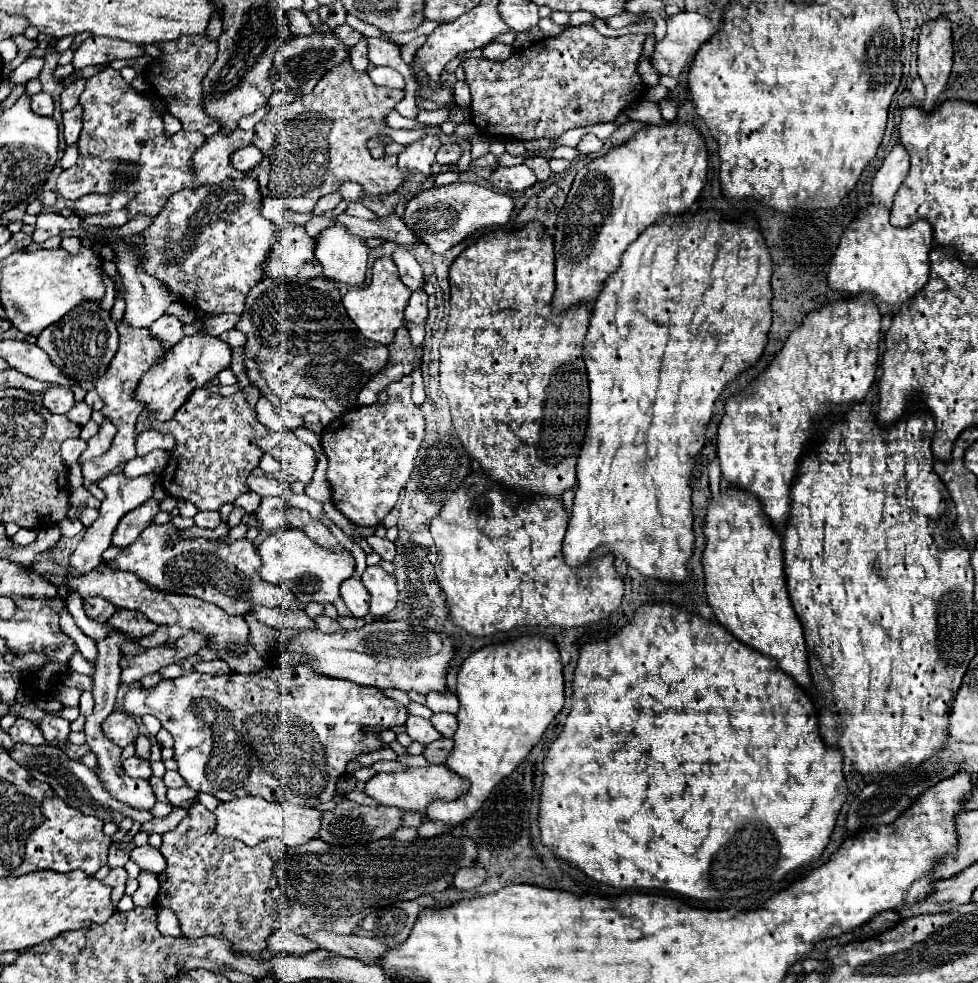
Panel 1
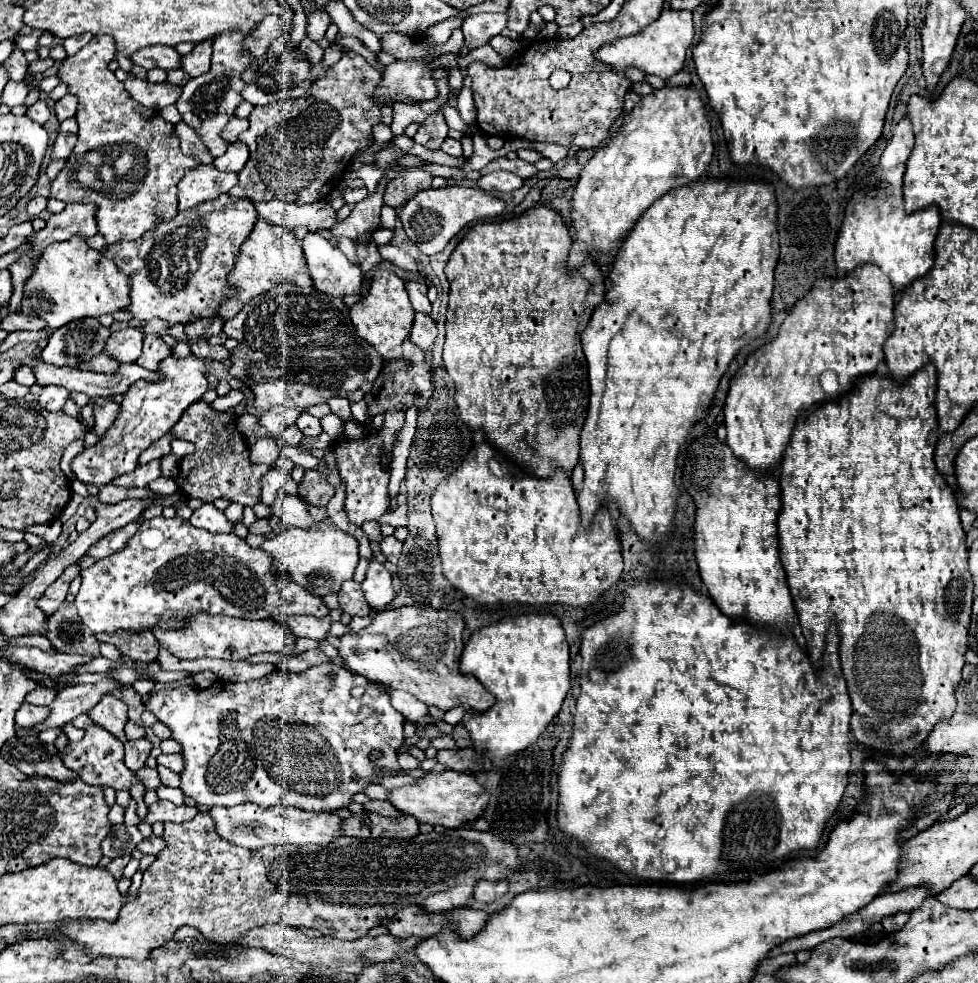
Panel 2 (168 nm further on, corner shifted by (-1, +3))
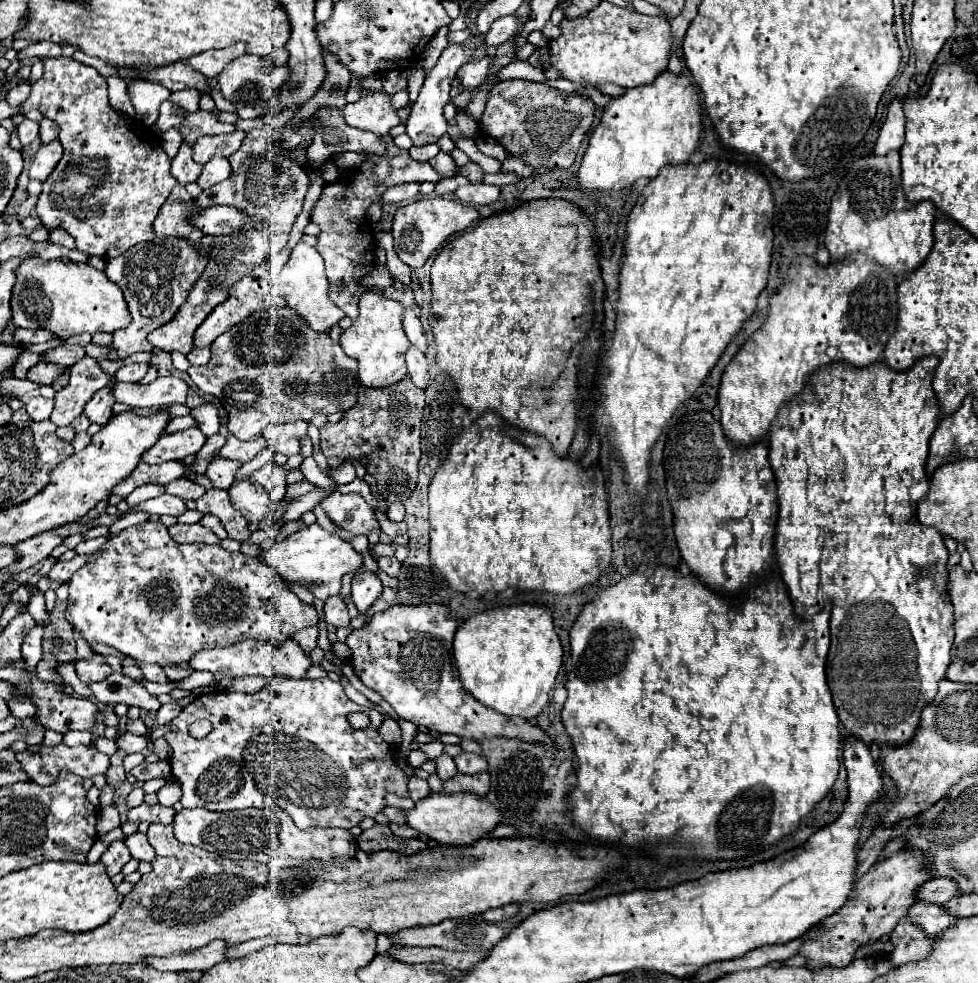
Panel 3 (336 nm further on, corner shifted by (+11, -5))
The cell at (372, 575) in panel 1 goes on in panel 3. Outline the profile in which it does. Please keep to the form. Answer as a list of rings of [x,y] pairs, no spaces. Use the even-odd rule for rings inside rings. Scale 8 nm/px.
[[[359,570],[353,574],[351,580],[351,600],[355,602],[357,610],[361,614],[365,614],[365,610],[381,596],[381,580],[377,578],[377,574],[367,572],[367,570]]]

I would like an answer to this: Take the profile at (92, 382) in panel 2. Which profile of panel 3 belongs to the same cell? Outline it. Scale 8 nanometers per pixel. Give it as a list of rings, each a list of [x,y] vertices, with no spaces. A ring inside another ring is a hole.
[[[175,376],[157,378],[155,382],[151,382],[147,386],[117,382],[117,386],[113,388],[113,396],[117,398],[117,402],[125,402],[131,408],[185,404],[187,384]]]

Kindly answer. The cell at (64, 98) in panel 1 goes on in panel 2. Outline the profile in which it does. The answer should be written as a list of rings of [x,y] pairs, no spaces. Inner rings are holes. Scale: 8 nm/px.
[[[65,94],[57,104],[55,104],[55,114],[63,122],[69,116],[75,116],[77,110],[77,98],[73,94]]]

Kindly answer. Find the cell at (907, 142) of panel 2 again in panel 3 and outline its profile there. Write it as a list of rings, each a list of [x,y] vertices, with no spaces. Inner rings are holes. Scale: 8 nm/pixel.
[[[903,96],[893,98],[893,102],[889,104],[889,112],[887,118],[879,130],[877,136],[877,144],[875,144],[875,154],[887,154],[889,150],[899,150],[905,142],[903,138],[903,128],[905,128],[905,114],[901,108]]]

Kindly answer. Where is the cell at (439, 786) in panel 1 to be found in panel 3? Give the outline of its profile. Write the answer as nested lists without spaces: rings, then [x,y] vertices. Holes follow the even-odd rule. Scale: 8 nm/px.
[[[431,792],[425,800],[417,802],[413,810],[407,812],[407,824],[417,832],[437,840],[443,846],[471,846],[475,840],[487,836],[503,820],[497,806],[487,798],[475,798],[475,794],[443,794]]]

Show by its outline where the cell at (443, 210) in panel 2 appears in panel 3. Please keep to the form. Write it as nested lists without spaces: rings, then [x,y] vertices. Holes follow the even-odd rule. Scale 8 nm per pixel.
[[[441,196],[423,198],[417,202],[411,202],[407,206],[401,206],[395,212],[393,228],[391,228],[393,238],[395,238],[395,252],[407,266],[421,268],[427,262],[427,258],[439,248],[439,244],[447,240],[447,236],[467,230],[477,218],[479,218],[479,214],[475,208],[463,206],[457,200],[449,200],[449,198],[441,198]]]

